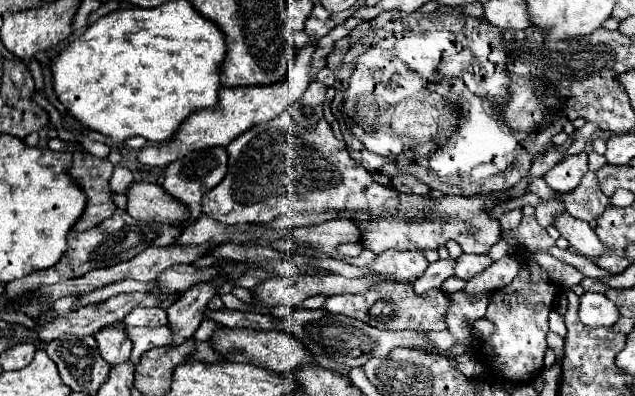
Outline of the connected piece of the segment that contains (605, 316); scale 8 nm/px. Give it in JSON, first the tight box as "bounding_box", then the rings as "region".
{"bounding_box":[579,293,619,327],"region":[[[583,293],[579,297],[579,319],[587,327],[611,327],[619,321],[619,311],[603,293]]]}

